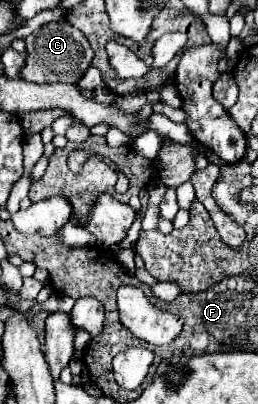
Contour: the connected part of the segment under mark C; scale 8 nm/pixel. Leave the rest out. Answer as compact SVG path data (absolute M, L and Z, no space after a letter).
M65 20L43 24L31 36L25 38L25 44L27 44L27 64L21 70L21 76L23 80L35 84L45 84L45 82L77 84L93 60L93 48L89 40Z

